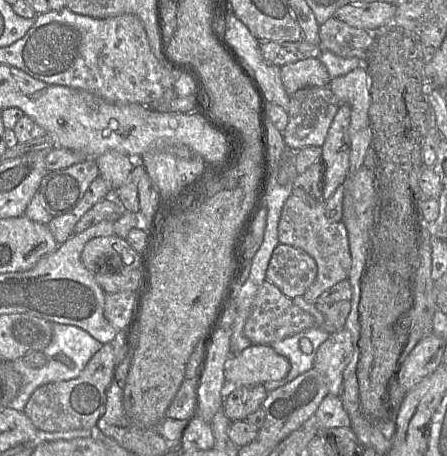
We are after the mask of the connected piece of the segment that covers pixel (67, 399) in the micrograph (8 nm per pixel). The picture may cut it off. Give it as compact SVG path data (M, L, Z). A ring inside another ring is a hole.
M124 330L118 331L113 340L93 355L77 378L38 387L30 396L23 413L38 430L44 432L96 429L97 421L105 410L106 391L114 380L115 368L125 356L123 347Z

